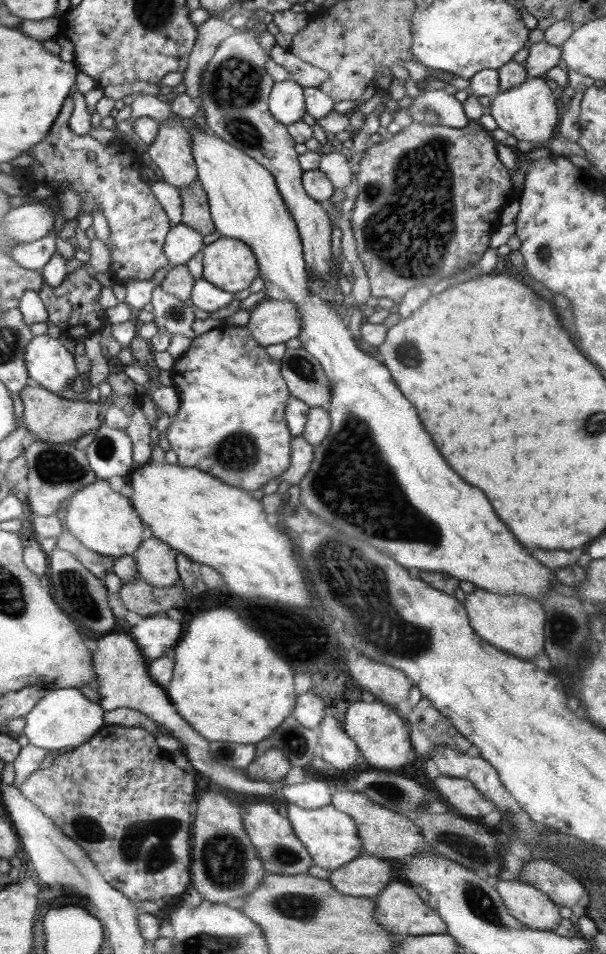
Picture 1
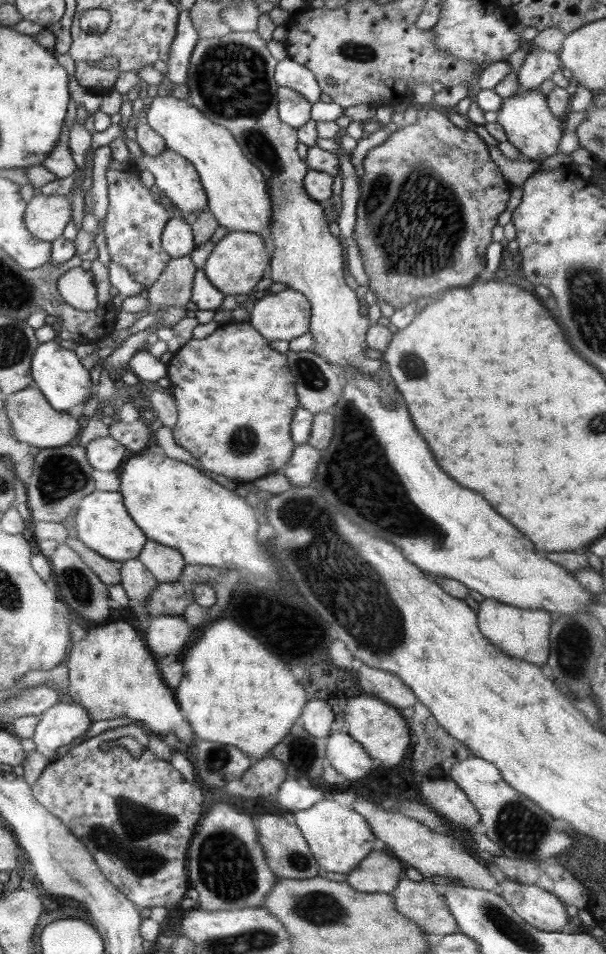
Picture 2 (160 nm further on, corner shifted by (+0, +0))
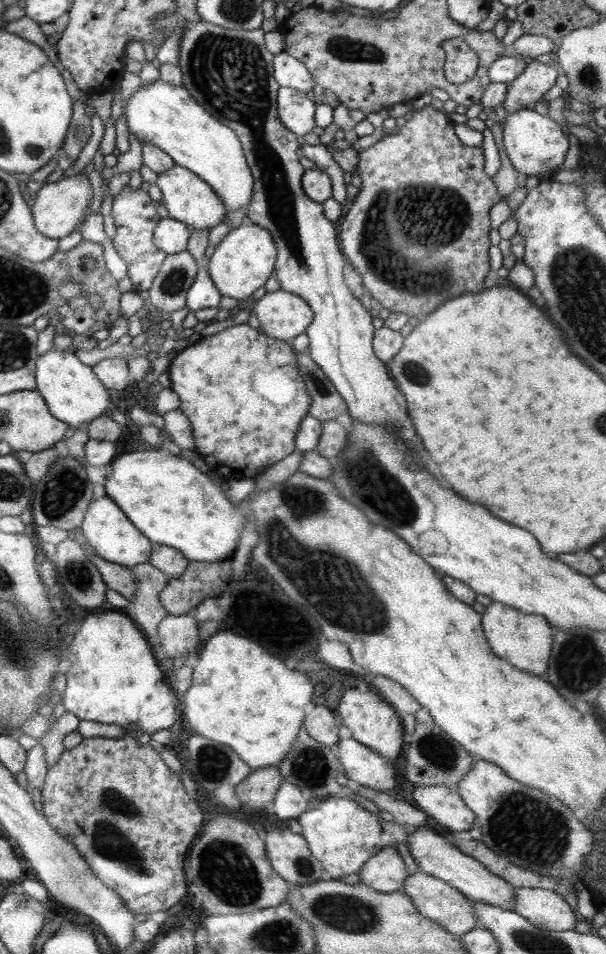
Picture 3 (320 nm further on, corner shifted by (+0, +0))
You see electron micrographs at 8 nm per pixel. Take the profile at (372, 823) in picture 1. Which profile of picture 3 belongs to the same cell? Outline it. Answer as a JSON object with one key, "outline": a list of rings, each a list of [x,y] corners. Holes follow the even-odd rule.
{"outline":[[[422,826],[417,830],[408,829],[408,846],[415,860],[418,870],[435,876],[456,890],[459,890],[471,902],[485,902],[490,906],[499,906],[513,910],[515,905],[515,886],[506,882],[498,875],[492,874],[481,862],[464,854],[444,835],[436,832],[429,826]]]}

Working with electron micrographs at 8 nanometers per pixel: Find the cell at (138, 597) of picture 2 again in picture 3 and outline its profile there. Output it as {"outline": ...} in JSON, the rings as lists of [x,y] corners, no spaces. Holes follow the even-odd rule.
{"outline":[[[149,563],[138,564],[132,569],[136,582],[136,595],[134,601],[129,603],[133,608],[133,616],[130,618],[143,632],[154,653],[160,654],[163,648],[157,635],[158,625],[168,612],[160,604],[159,595],[170,578]]]}

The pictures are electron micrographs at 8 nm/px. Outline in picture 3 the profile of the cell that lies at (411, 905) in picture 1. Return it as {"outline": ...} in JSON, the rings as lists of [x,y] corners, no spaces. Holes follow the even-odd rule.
{"outline":[[[417,870],[414,874],[408,875],[402,891],[412,899],[414,906],[423,917],[437,922],[444,930],[451,932],[454,936],[462,936],[476,927],[477,918],[471,905],[472,902],[459,890],[435,876]]]}

